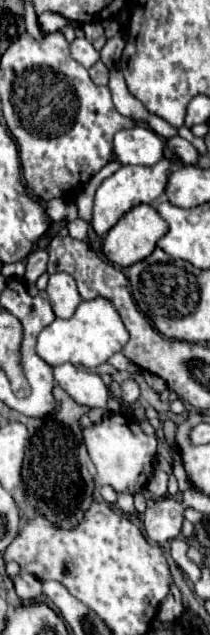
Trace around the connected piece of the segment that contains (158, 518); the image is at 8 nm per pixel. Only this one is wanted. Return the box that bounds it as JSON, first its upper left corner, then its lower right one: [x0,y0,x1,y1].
[143,498,185,544]

